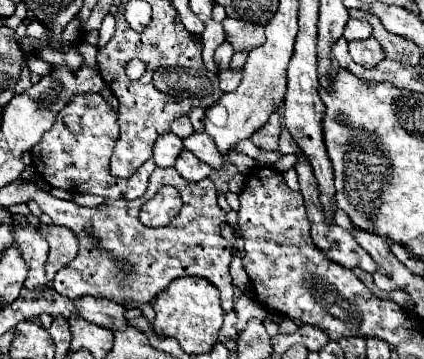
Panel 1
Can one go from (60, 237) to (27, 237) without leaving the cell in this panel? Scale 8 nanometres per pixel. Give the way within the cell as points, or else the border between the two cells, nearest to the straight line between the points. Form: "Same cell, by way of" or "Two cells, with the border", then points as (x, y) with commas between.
Two cells, with the border (41, 224), (38, 226), (37, 231), (39, 232), (39, 237), (44, 238), (49, 244), (49, 255), (47, 255), (45, 269), (47, 279), (51, 283)

